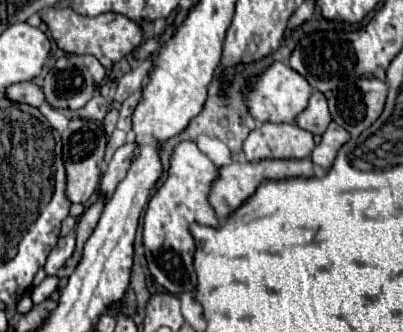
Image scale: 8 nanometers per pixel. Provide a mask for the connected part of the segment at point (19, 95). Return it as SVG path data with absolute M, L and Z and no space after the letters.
M24 81L24 83L10 85L10 87L6 89L6 97L12 99L12 101L28 103L28 105L32 105L32 107L40 107L40 105L46 101L42 87L38 87L34 81Z

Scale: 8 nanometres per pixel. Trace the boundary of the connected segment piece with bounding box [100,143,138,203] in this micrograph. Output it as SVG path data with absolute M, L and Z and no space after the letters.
M126 143L114 153L114 157L108 163L108 167L102 175L102 181L100 181L100 199L102 199L102 203L108 203L112 199L116 185L124 179L128 167L130 167L130 163L136 155L138 155L138 147L134 143Z

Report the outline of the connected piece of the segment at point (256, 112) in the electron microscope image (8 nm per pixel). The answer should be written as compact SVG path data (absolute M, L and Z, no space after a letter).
M274 63L266 73L262 73L254 81L254 91L248 95L246 103L258 123L294 123L296 117L308 107L310 97L312 87L300 73L296 73L290 65Z

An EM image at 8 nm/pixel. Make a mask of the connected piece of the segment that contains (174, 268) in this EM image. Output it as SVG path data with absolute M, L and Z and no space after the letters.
M182 141L174 149L168 179L148 203L148 209L144 215L144 249L146 249L148 269L154 275L154 279L168 293L176 297L184 291L196 293L196 287L198 287L198 277L192 263L196 245L190 235L190 225L194 221L208 227L220 225L208 201L210 189L216 183L216 179L218 179L218 167L196 147L196 143Z

